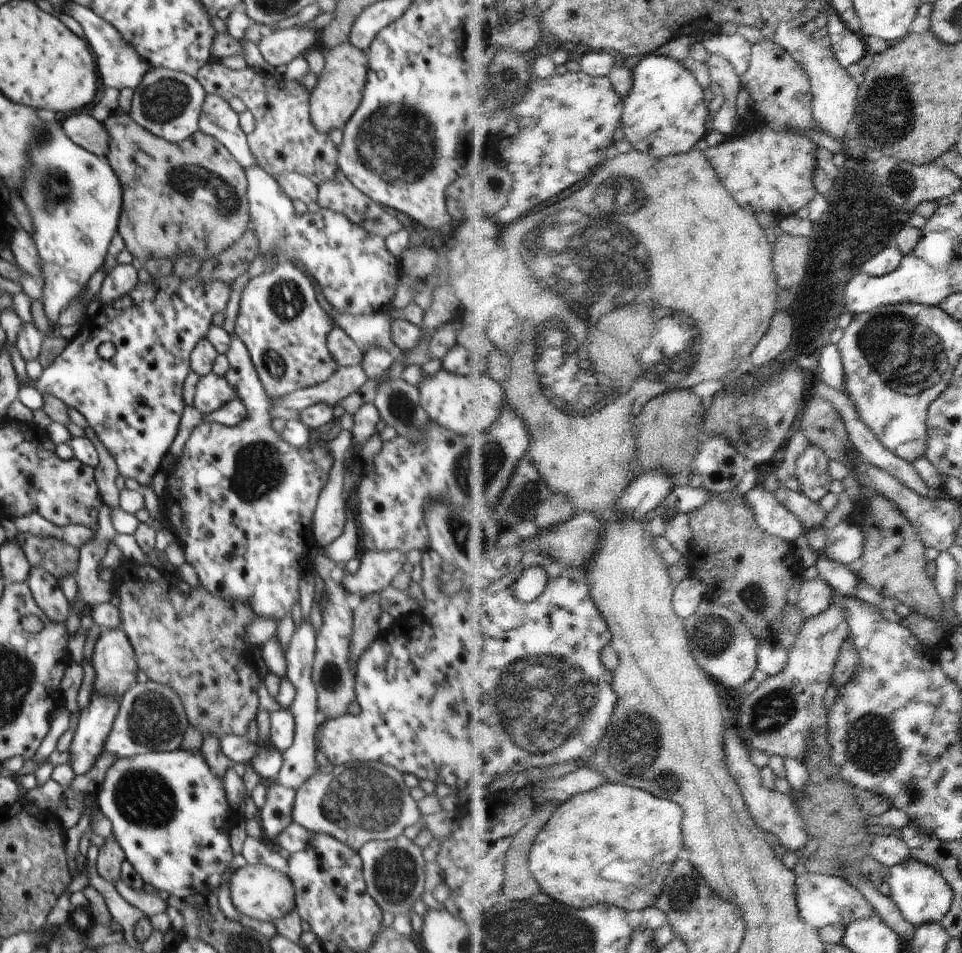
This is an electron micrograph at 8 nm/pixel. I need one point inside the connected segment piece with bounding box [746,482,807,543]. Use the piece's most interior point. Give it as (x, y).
(776, 519)

